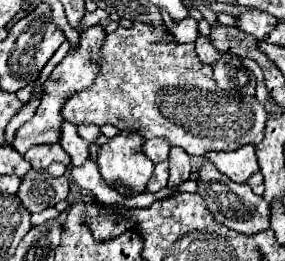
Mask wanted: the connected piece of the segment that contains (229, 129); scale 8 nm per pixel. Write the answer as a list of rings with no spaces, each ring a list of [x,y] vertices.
[[[140,22],[132,28],[118,26],[110,32],[102,44],[102,70],[96,82],[74,94],[64,108],[62,116],[72,124],[112,124],[118,130],[136,130],[144,138],[164,138],[172,146],[184,148],[188,154],[206,154],[210,150],[238,150],[244,144],[256,146],[264,138],[268,112],[256,100],[256,96],[228,94],[220,90],[212,78],[212,68],[198,62],[194,44],[166,42],[164,30],[152,30]]]

